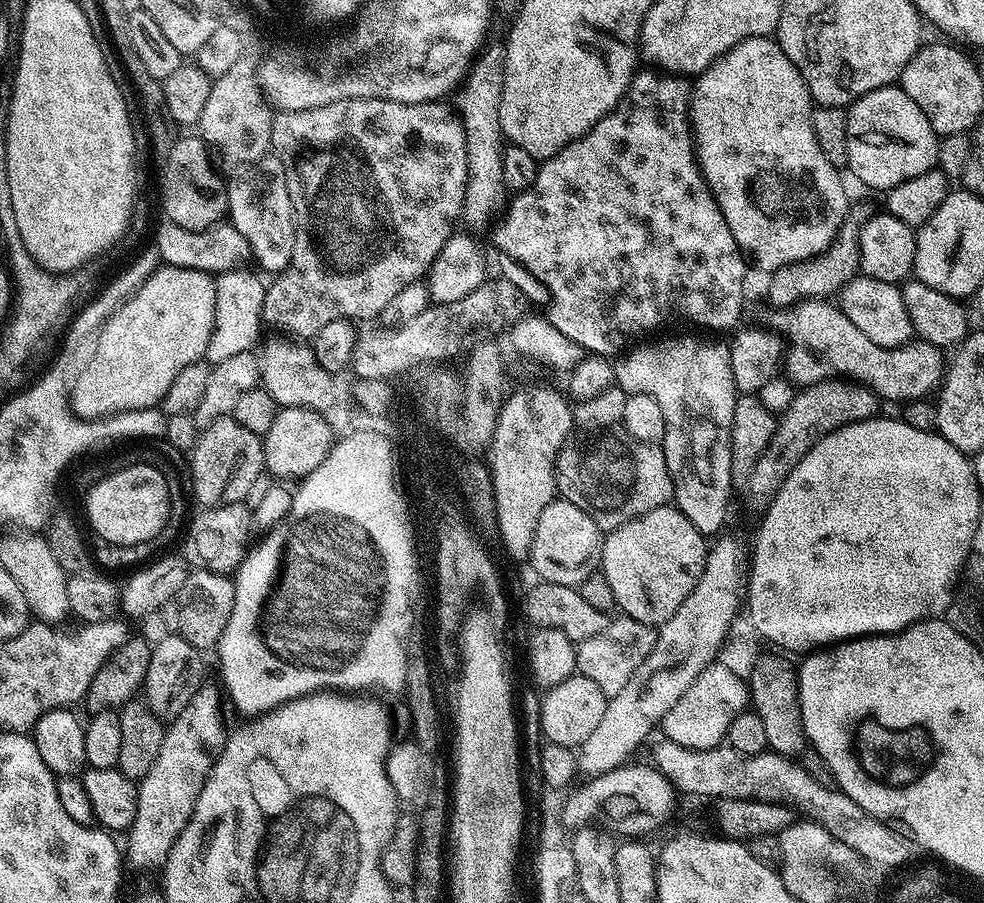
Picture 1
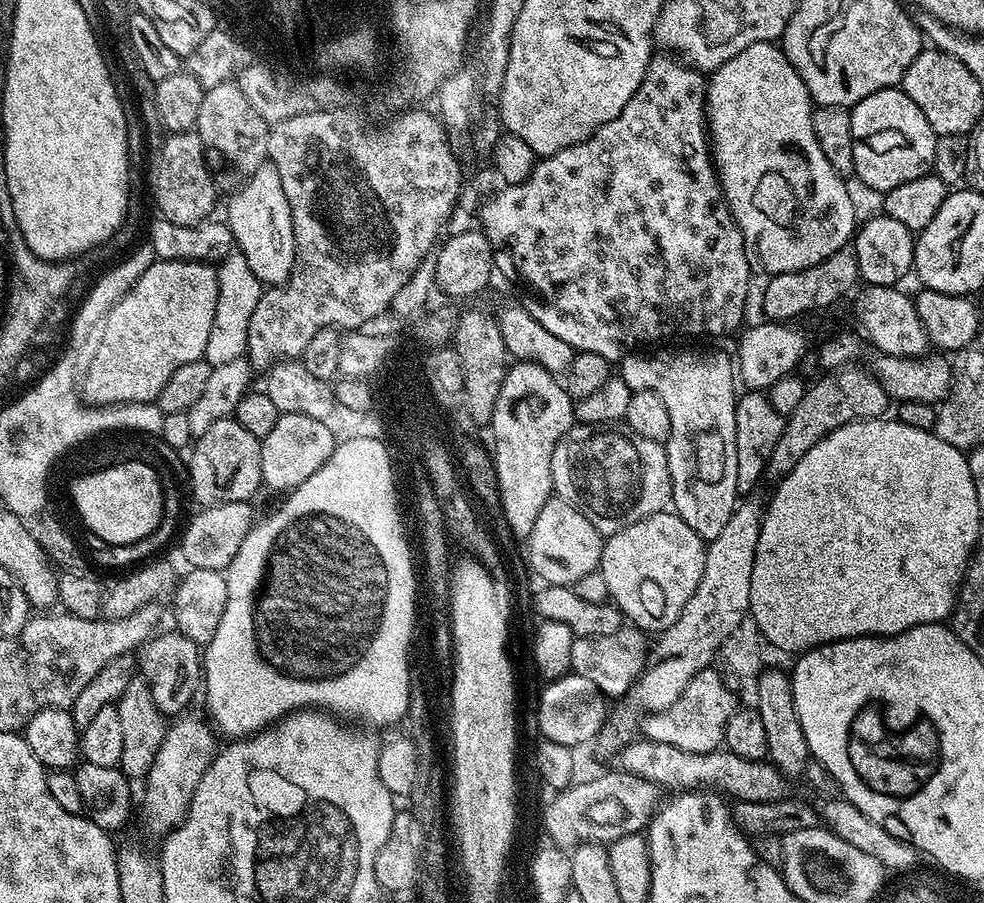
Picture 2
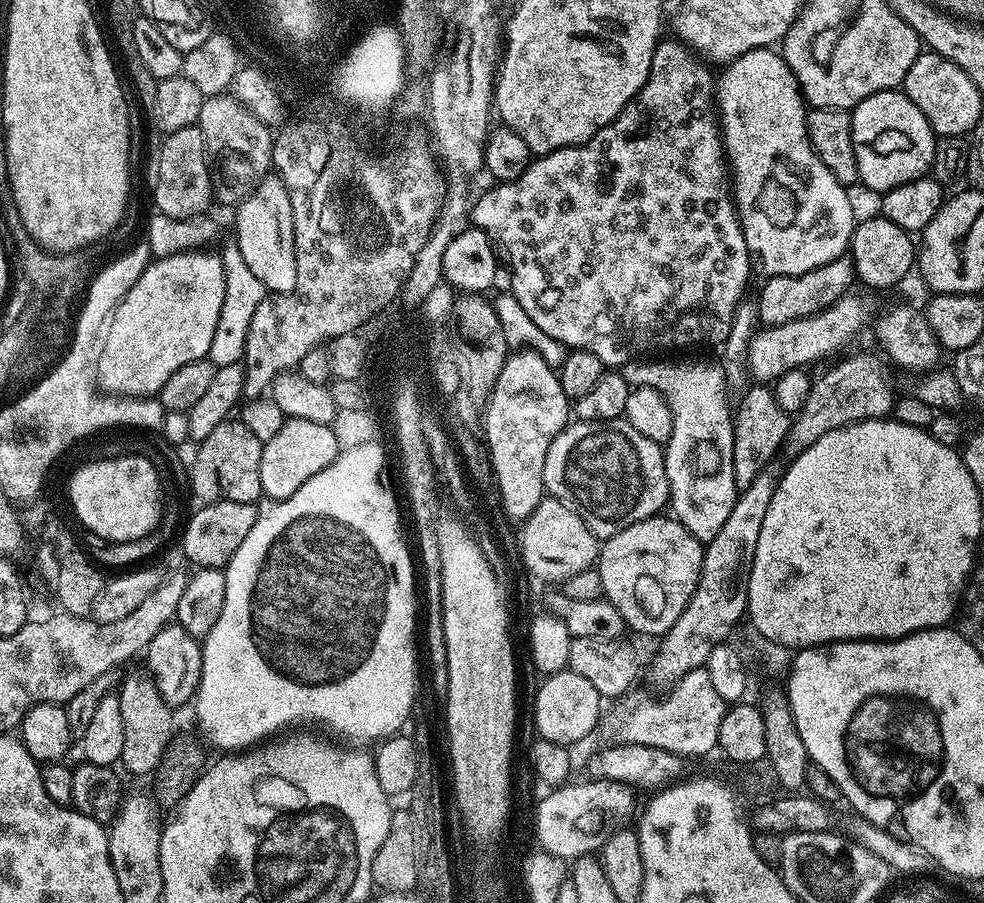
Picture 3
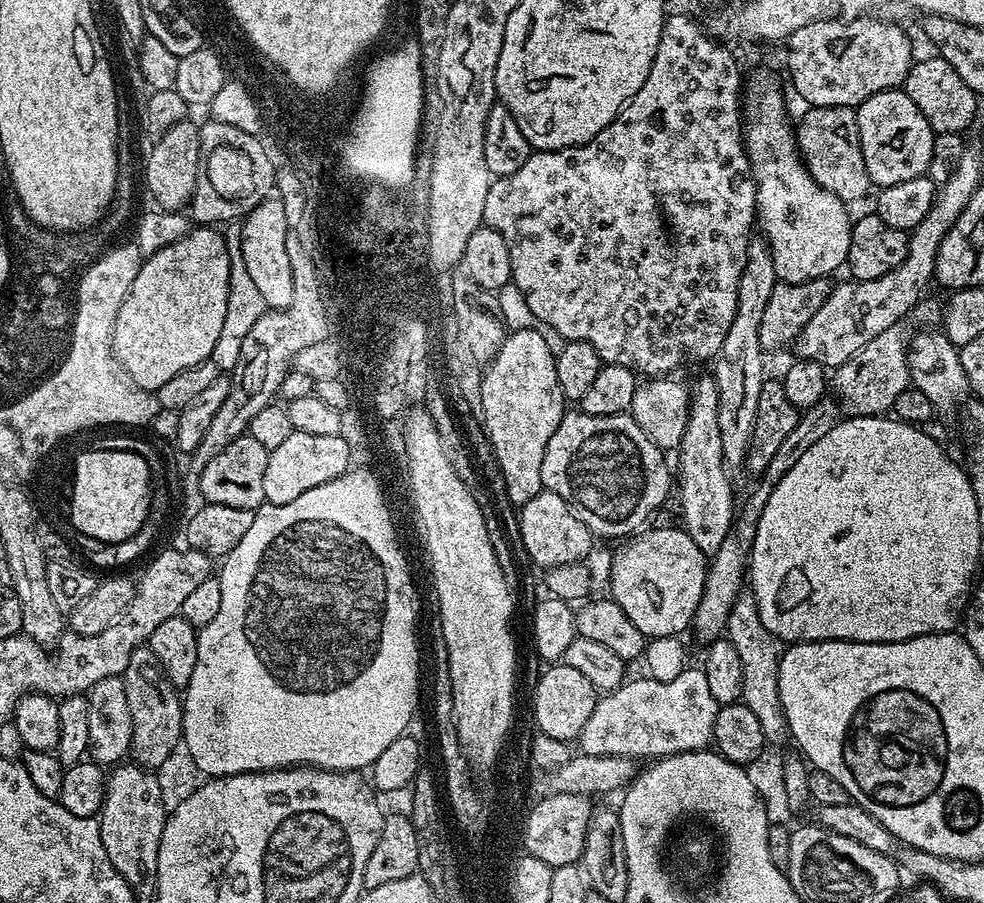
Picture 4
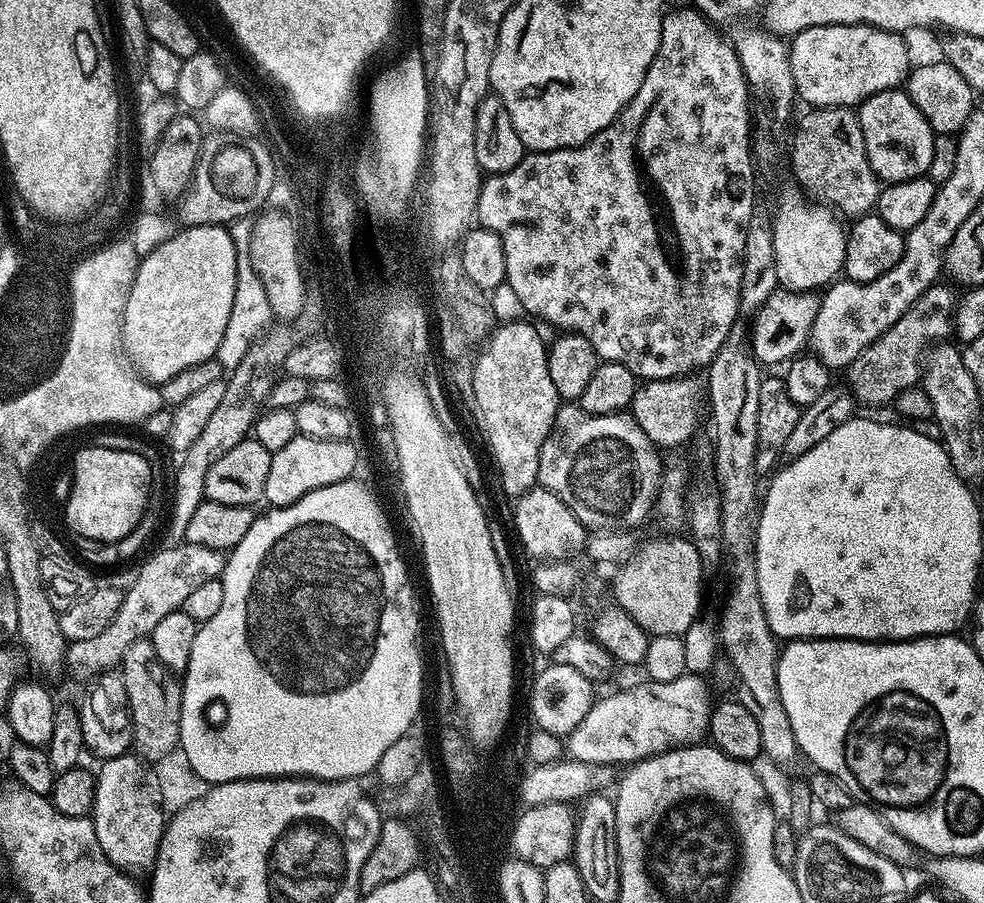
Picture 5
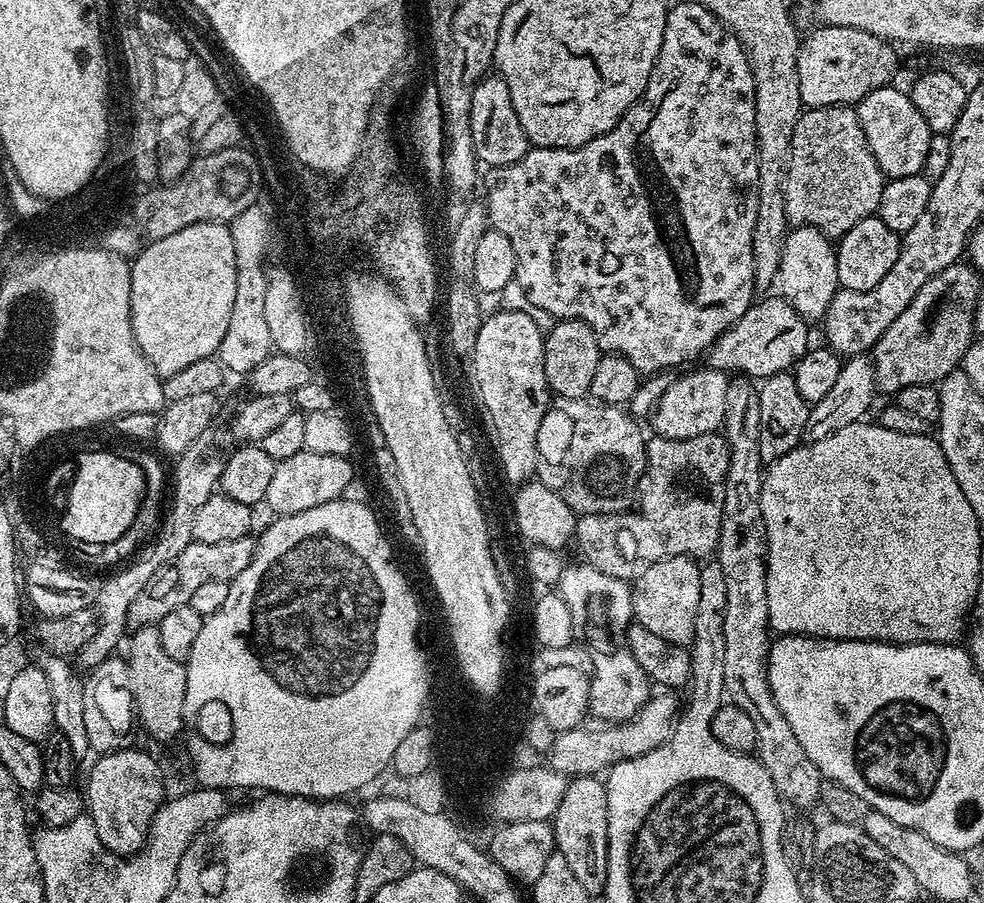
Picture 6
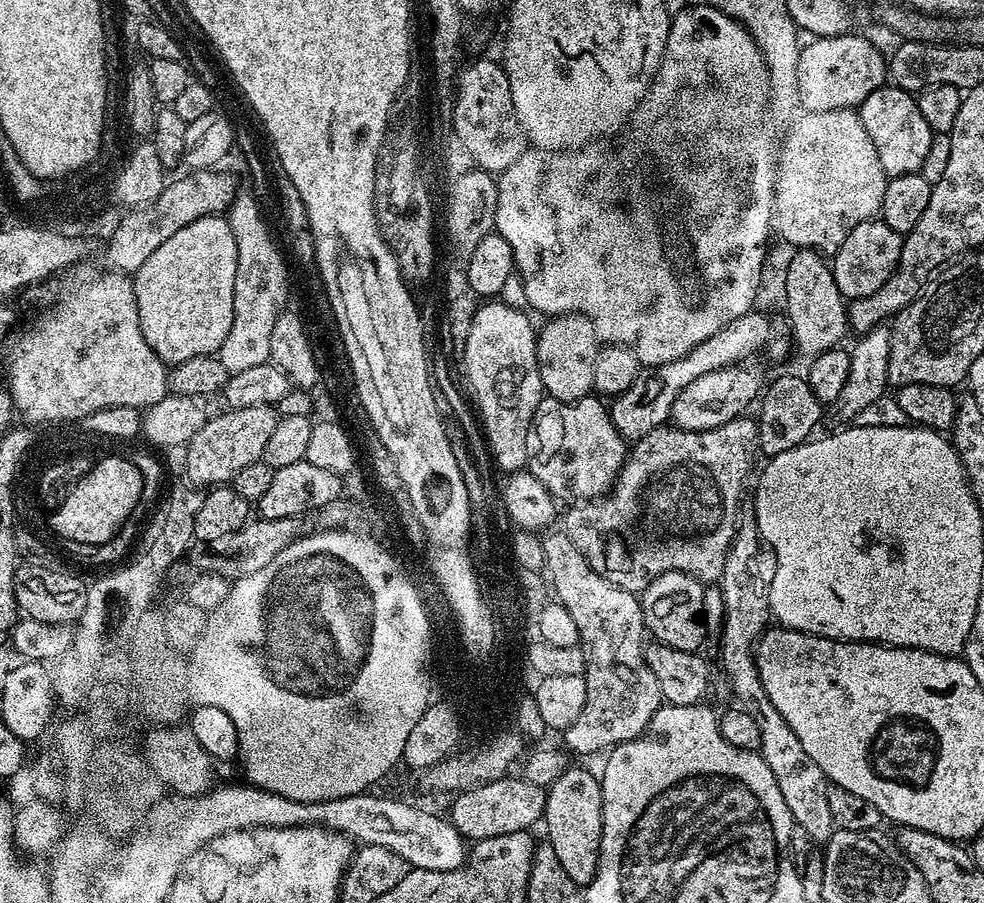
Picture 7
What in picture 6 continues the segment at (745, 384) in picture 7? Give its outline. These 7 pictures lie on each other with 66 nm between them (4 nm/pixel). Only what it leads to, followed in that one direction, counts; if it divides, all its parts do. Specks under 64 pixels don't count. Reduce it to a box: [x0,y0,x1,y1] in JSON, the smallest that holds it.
[650,370,730,440]

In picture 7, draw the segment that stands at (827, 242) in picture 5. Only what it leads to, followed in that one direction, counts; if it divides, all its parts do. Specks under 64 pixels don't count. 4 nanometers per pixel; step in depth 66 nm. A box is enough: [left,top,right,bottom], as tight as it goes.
[784,250,849,358]

